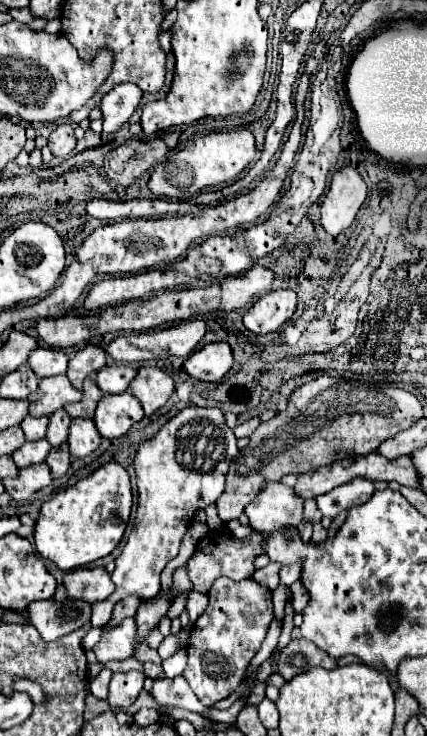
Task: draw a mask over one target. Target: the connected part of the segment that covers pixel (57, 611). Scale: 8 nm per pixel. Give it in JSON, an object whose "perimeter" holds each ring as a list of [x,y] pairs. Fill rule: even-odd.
{"perimeter":[[[78,599],[34,601],[26,607],[28,621],[44,641],[56,641],[90,621],[90,603]]]}

